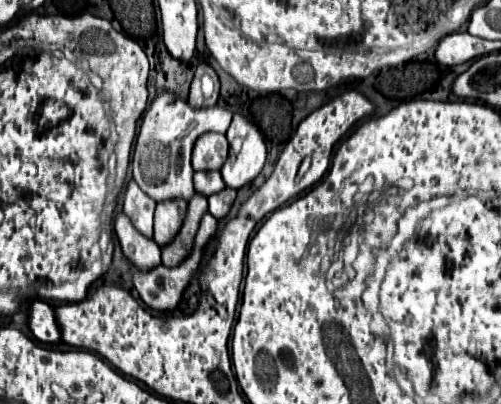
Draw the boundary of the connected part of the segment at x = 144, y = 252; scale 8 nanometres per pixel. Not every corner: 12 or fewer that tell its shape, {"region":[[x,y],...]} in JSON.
{"region":[[124,213],[114,231],[136,269],[160,265],[160,247],[134,229]]}

